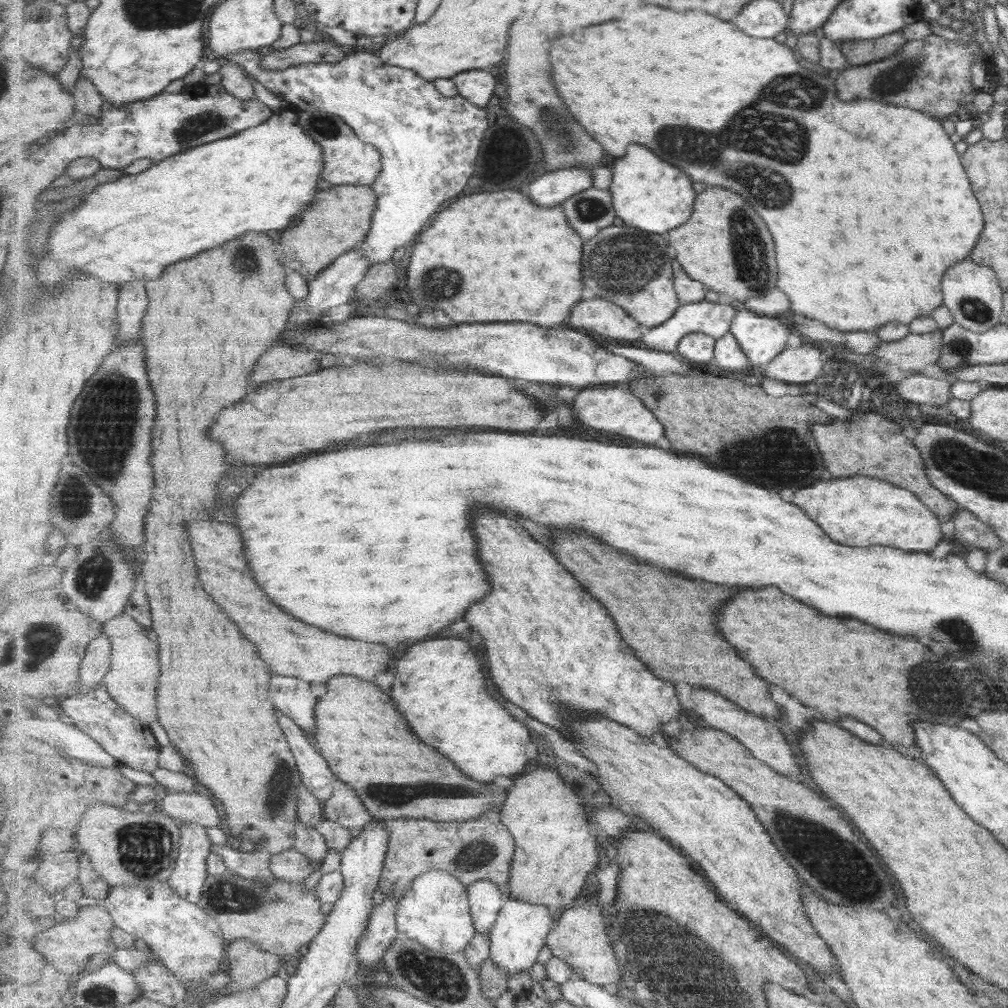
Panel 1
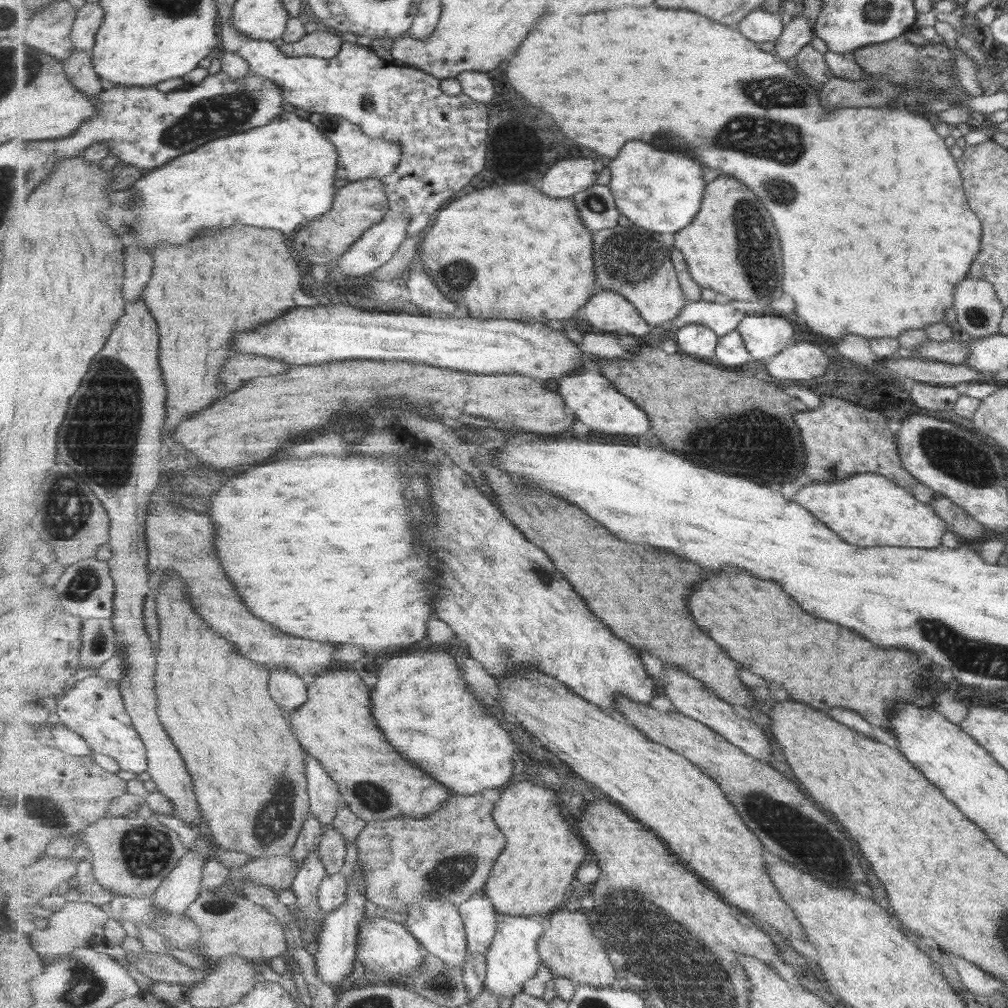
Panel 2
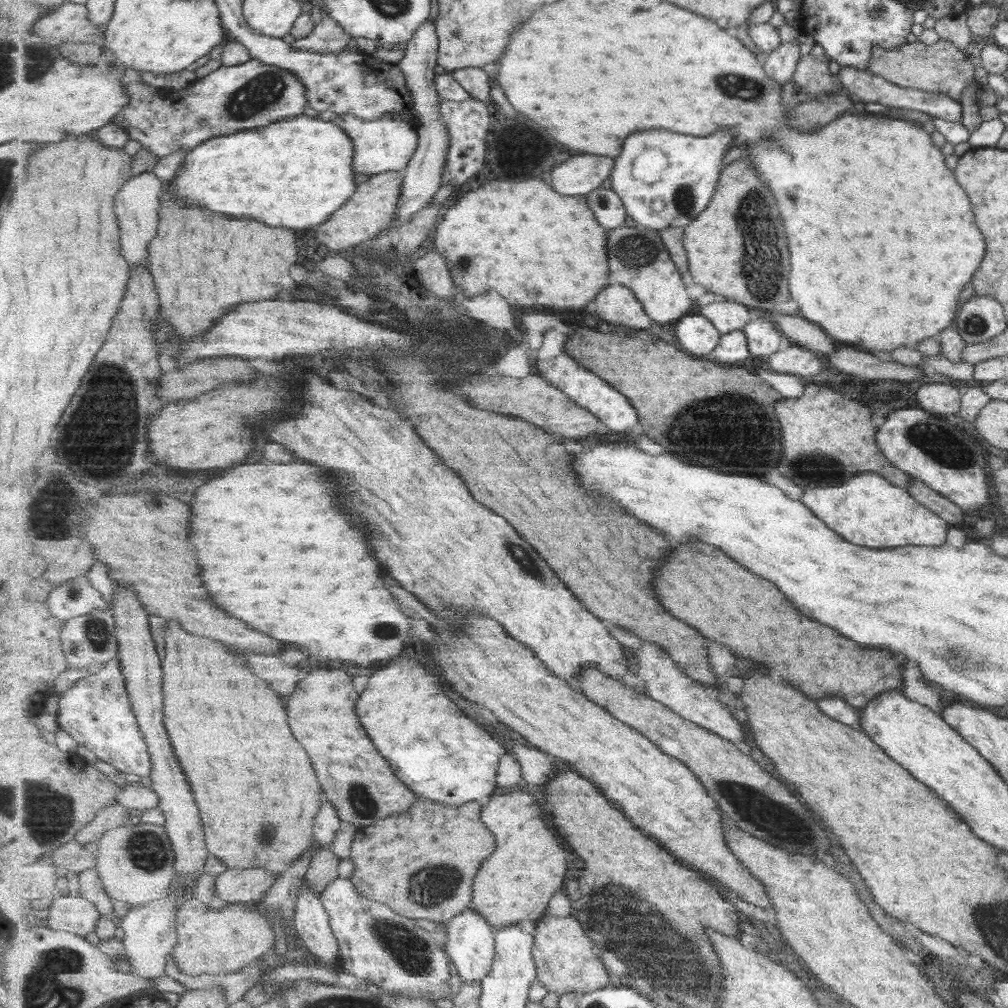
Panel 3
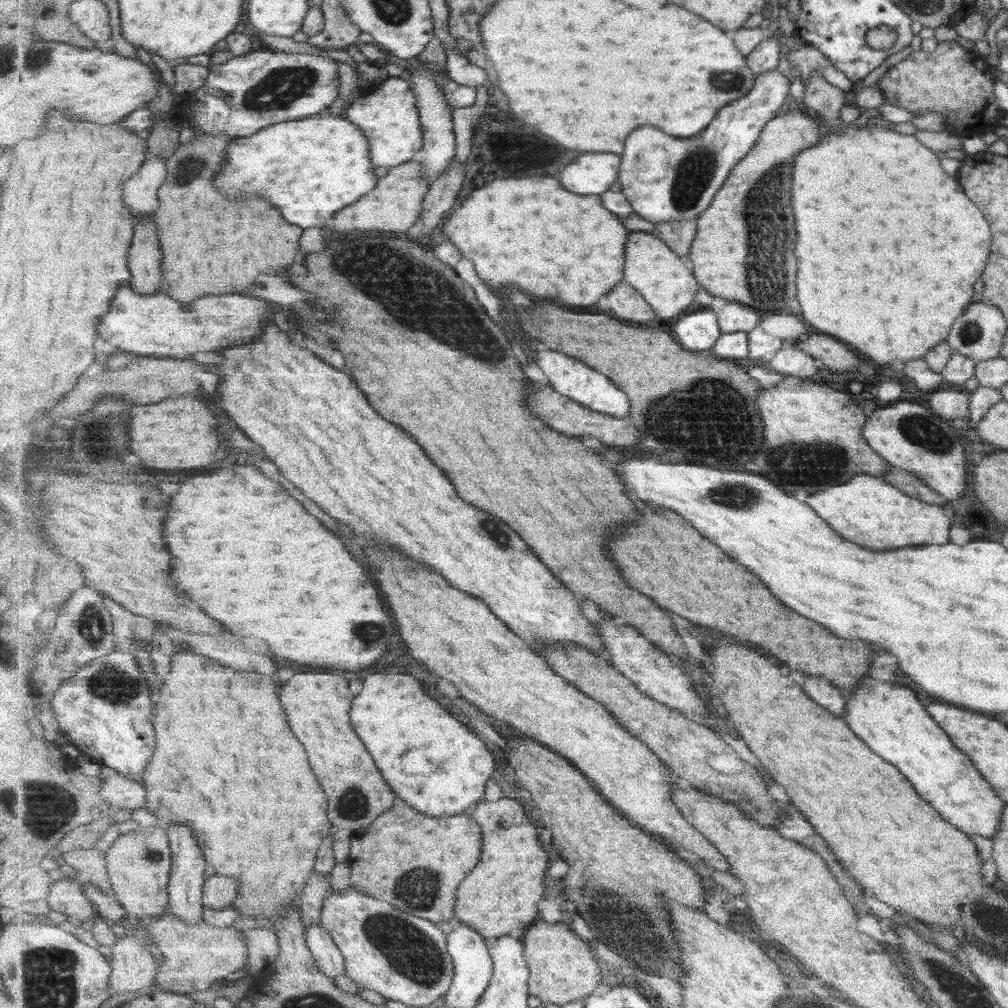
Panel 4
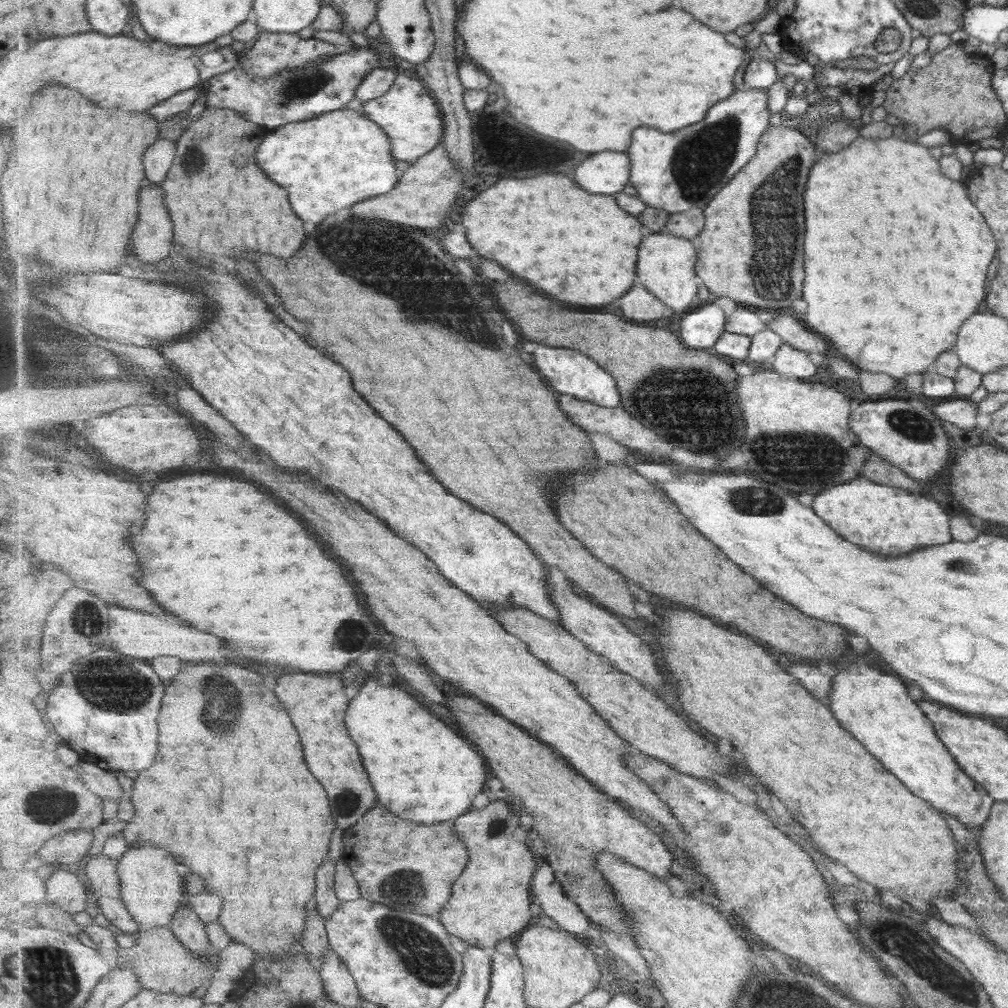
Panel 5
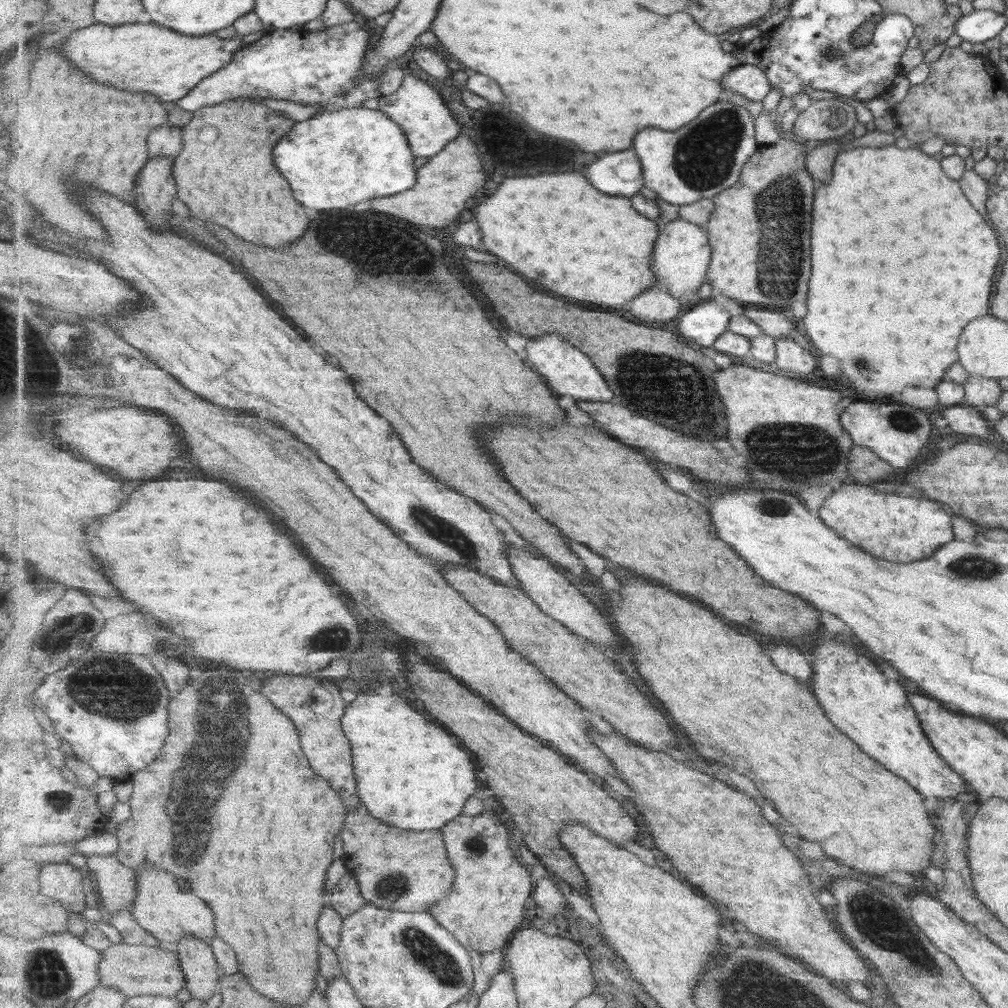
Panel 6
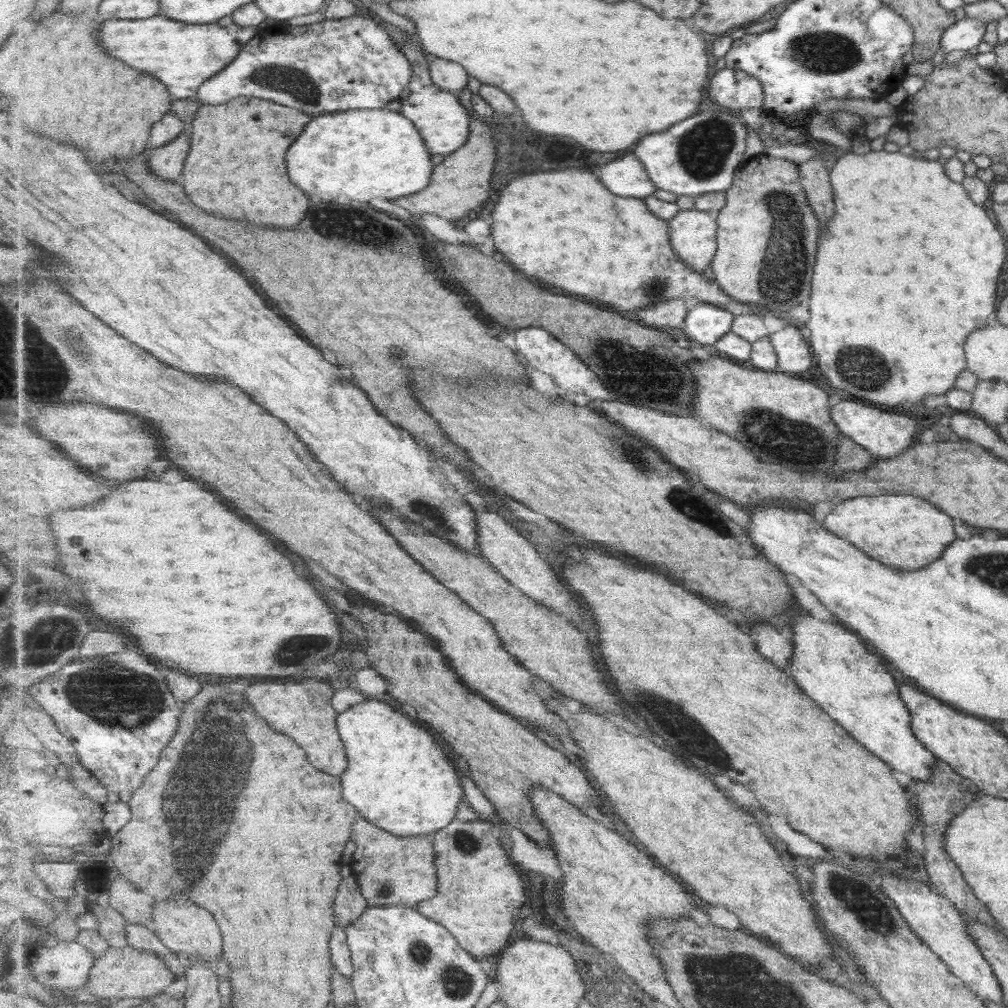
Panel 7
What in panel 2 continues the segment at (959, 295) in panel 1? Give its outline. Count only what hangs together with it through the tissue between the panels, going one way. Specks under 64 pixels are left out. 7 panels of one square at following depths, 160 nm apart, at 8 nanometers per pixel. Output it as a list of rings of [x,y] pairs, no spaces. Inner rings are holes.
[[[961,280],[953,290],[952,306],[961,336],[977,339],[998,334],[1002,306],[986,280]]]

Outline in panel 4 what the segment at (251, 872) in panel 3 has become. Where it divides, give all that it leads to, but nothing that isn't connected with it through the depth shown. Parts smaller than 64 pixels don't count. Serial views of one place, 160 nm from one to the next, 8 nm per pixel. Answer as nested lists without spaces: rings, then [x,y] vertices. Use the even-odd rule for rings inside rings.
[[[213,875],[204,886],[204,906],[225,909],[239,896],[239,882],[231,876]]]

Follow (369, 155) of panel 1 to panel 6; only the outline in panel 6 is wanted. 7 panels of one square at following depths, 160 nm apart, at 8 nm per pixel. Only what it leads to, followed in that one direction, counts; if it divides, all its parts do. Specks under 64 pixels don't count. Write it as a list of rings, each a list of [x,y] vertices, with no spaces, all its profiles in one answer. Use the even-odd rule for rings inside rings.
[[[406,72],[400,87],[391,95],[381,96],[378,102],[379,109],[404,128],[416,157],[423,156],[431,159],[445,150],[445,147],[460,135],[461,126],[453,118],[441,94],[432,85],[413,74]]]

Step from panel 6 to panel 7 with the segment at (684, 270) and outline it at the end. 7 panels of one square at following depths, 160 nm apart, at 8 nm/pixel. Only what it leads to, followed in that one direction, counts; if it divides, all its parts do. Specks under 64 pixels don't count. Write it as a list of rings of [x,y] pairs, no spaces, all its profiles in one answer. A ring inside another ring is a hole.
[[[695,209],[680,210],[669,224],[676,253],[693,268],[693,272],[705,272],[718,251],[717,230],[720,226],[715,215]]]

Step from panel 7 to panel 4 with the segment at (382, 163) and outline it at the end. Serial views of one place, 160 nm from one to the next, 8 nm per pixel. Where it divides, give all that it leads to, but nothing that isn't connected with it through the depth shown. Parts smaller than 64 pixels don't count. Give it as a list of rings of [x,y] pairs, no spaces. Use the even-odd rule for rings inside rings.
[[[328,111],[301,120],[273,124],[253,136],[235,137],[228,144],[229,160],[217,176],[229,198],[257,192],[269,198],[291,224],[325,226],[335,212],[356,204],[377,188],[372,152],[364,130]]]

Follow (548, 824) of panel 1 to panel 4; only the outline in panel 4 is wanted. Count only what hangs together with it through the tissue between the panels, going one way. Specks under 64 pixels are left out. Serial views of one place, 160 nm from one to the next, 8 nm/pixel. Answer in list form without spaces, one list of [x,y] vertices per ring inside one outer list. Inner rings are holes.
[[[519,797],[481,800],[469,811],[483,830],[484,847],[480,863],[465,877],[457,892],[454,922],[468,924],[490,942],[517,928],[525,931],[540,916],[537,902],[543,900],[545,875],[554,855],[539,843],[538,828],[531,824],[528,811],[526,801]]]

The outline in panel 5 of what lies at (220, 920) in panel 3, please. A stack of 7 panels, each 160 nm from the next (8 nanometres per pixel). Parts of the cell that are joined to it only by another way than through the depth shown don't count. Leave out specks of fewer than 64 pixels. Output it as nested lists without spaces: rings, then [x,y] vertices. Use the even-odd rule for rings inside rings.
[[[163,926],[140,930],[136,935],[135,945],[118,948],[117,963],[128,964],[137,973],[143,989],[167,994],[191,995],[193,990],[201,986],[208,986],[218,969],[220,952],[221,950],[210,946],[210,952],[206,956],[200,956],[200,954],[189,950],[175,936],[170,926]]]

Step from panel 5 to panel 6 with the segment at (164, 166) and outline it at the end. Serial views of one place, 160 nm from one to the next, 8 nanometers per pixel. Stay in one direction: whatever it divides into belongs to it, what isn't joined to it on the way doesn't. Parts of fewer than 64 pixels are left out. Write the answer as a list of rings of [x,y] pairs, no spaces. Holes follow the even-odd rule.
[[[165,123],[152,130],[148,136],[148,147],[153,157],[174,159],[184,147],[182,130],[174,124]]]

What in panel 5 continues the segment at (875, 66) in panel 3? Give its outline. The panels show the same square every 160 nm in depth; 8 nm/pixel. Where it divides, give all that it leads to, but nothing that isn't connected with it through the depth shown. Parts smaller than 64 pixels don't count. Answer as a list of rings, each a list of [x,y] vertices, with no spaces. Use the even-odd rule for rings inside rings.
[[[951,42],[945,49],[933,53],[923,68],[909,67],[903,77],[893,79],[881,106],[887,113],[906,122],[899,132],[909,139],[937,128],[947,130],[958,142],[983,138],[1002,140],[1006,116],[991,86],[993,71],[988,58],[978,52],[965,53],[961,43]]]

